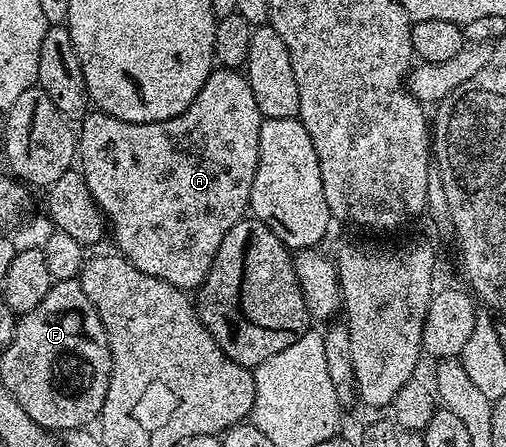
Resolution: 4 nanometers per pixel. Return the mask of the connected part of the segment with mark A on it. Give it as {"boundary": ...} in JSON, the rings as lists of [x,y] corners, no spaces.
{"boundary":[[[224,66],[211,70],[208,81],[184,113],[159,123],[129,123],[91,110],[81,120],[76,135],[76,159],[90,195],[108,224],[109,234],[114,234],[117,254],[136,265],[140,273],[160,277],[160,281],[168,281],[187,293],[201,287],[214,264],[220,241],[224,241],[224,233],[244,218],[250,206],[262,120],[245,74]]]}

